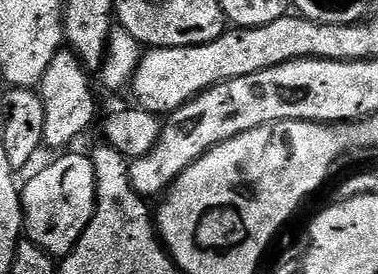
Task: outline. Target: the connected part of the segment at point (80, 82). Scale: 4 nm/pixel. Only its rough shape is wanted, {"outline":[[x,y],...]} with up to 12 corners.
{"outline":[[58,53],[40,73],[45,148],[94,121],[91,74]]}

